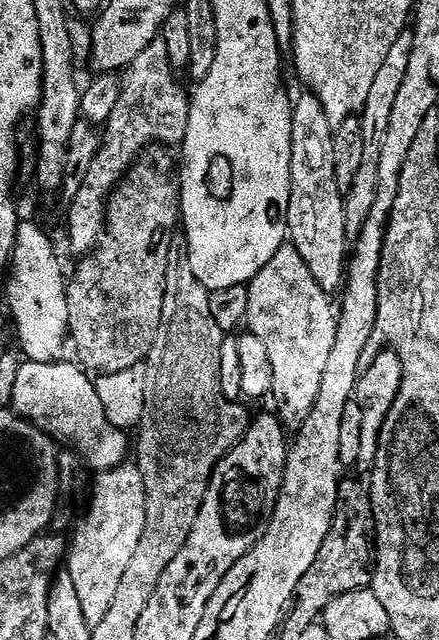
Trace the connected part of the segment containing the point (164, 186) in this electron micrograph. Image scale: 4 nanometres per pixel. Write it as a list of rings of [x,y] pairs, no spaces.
[[[145,147],[141,150],[137,160],[133,162],[132,167],[121,179],[121,182],[113,188],[106,204],[105,204],[105,226],[107,238],[104,240],[103,246],[96,253],[89,253],[84,256],[85,259],[77,267],[77,272],[71,275],[68,280],[65,295],[67,296],[67,313],[69,314],[68,338],[73,339],[73,343],[77,346],[77,351],[81,354],[80,362],[84,364],[90,372],[97,371],[101,375],[118,375],[128,372],[138,366],[148,356],[153,339],[157,336],[159,329],[159,321],[163,317],[163,297],[165,296],[165,278],[167,277],[167,261],[169,260],[169,243],[175,237],[176,229],[178,230],[181,223],[181,196],[177,194],[176,188],[173,188],[173,181],[170,176],[169,158],[166,158],[165,152],[161,150],[150,150]]]

